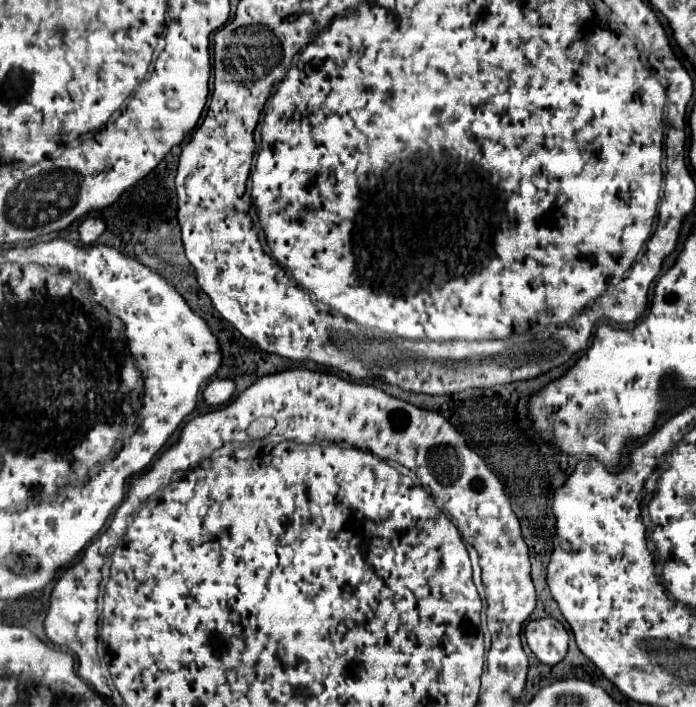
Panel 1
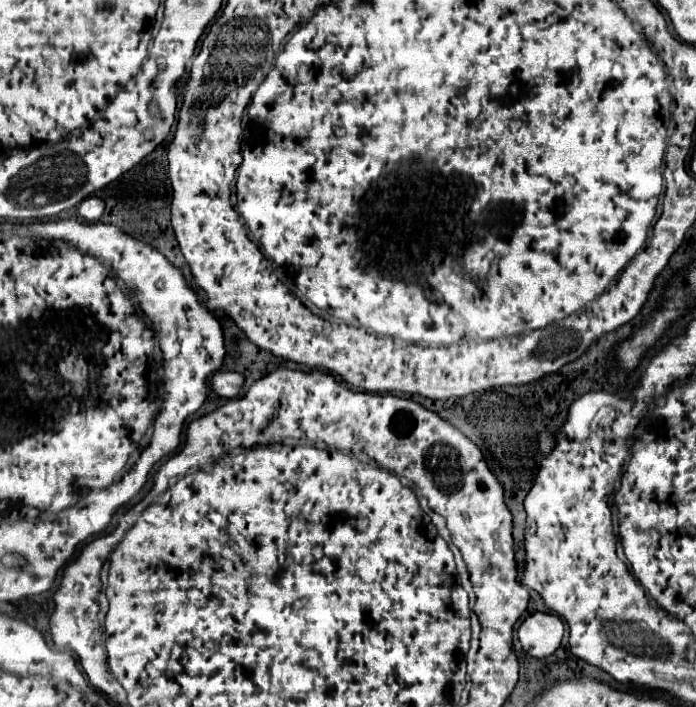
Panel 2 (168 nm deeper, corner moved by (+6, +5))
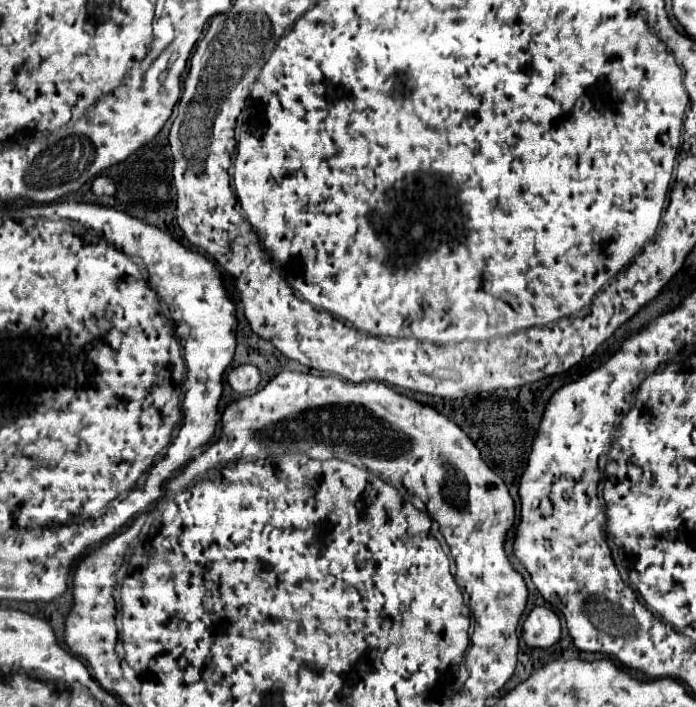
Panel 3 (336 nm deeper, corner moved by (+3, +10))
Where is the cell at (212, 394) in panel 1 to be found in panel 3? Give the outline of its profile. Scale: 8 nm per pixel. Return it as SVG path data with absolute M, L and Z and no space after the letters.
M245 364L245 366L237 366L229 372L229 384L235 392L239 394L253 394L257 392L257 386L261 382L261 374L255 366Z

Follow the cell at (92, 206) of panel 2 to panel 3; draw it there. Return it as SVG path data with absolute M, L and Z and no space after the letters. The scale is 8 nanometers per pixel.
M97 176L97 178L93 180L93 194L95 194L95 196L103 196L103 194L113 196L113 194L115 194L115 184L113 184L113 180L107 178L107 176Z

